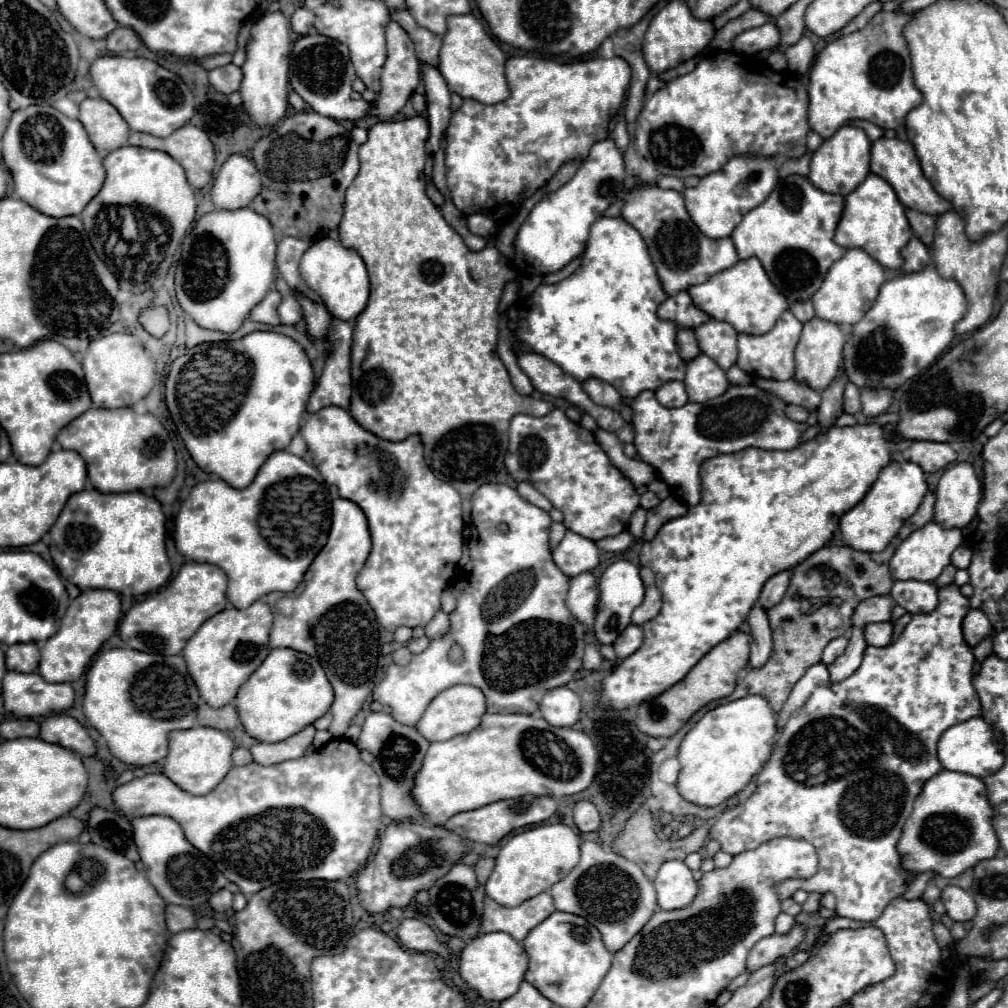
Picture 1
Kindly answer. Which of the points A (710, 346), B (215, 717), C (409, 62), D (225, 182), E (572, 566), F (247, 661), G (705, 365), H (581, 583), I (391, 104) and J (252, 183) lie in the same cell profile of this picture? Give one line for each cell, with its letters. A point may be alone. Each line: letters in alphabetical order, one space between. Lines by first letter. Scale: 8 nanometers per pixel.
A
B
C I
D J
E
F
G
H

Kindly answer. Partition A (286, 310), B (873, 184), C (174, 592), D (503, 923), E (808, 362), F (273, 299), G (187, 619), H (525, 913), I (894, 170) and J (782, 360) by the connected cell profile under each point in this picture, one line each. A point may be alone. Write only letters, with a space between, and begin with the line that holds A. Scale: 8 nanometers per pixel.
A
B
C G
D H
E
F
I
J

